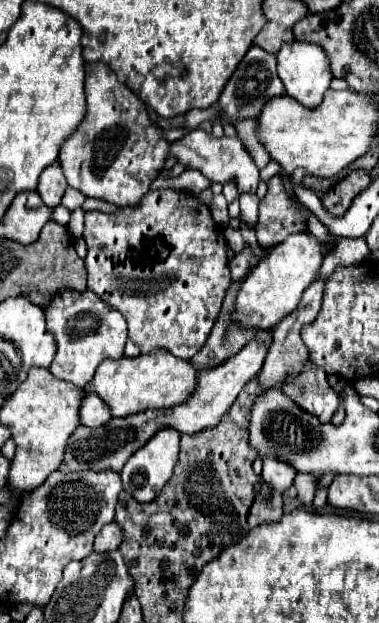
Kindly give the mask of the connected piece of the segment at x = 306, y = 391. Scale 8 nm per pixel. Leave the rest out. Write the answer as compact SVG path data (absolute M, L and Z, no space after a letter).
M306 363L304 373L298 375L298 379L288 379L282 389L302 409L322 419L322 423L330 423L340 405L340 397L328 383L326 373L318 371L318 367L312 367L312 363Z

